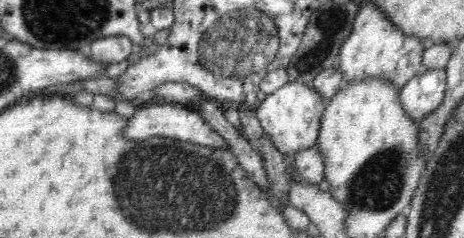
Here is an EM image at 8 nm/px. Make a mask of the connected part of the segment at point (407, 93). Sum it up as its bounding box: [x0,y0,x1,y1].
[397,68,446,122]

